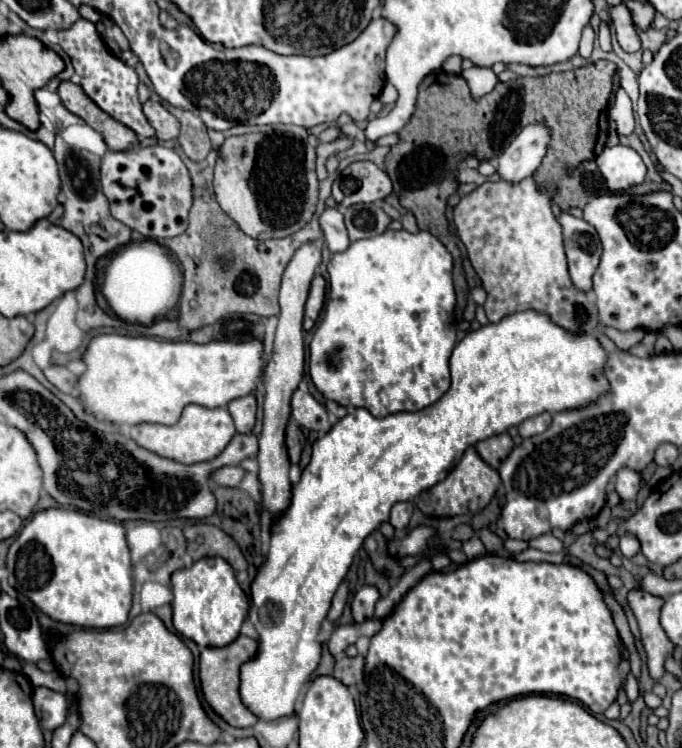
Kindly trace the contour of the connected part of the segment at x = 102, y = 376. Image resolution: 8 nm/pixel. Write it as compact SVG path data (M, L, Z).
M101 334L90 341L84 363L88 371L78 379L80 399L96 419L116 425L174 425L188 403L218 409L232 399L250 395L262 379L264 343L260 339L192 343Z

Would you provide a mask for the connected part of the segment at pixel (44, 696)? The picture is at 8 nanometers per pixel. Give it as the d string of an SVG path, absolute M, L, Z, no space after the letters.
M36 687L34 691L34 709L40 725L44 729L58 729L68 717L68 703L62 693L56 693L48 687Z

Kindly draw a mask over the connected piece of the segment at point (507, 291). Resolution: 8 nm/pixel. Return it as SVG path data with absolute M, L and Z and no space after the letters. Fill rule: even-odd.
M534 177L520 183L486 181L464 195L454 207L454 223L466 245L472 267L488 293L484 311L490 323L514 311L542 311L572 333L592 333L598 327L596 305L578 291L568 275L562 247L562 227L552 213L556 189L540 187Z

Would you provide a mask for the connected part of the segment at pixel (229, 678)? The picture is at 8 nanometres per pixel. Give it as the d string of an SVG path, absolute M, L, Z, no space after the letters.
M236 637L230 645L226 647L206 647L200 653L200 683L202 683L202 693L206 701L212 705L212 709L222 715L232 727L252 727L258 723L258 717L250 713L242 699L240 699L240 665L254 659L258 651L258 643L250 637Z

